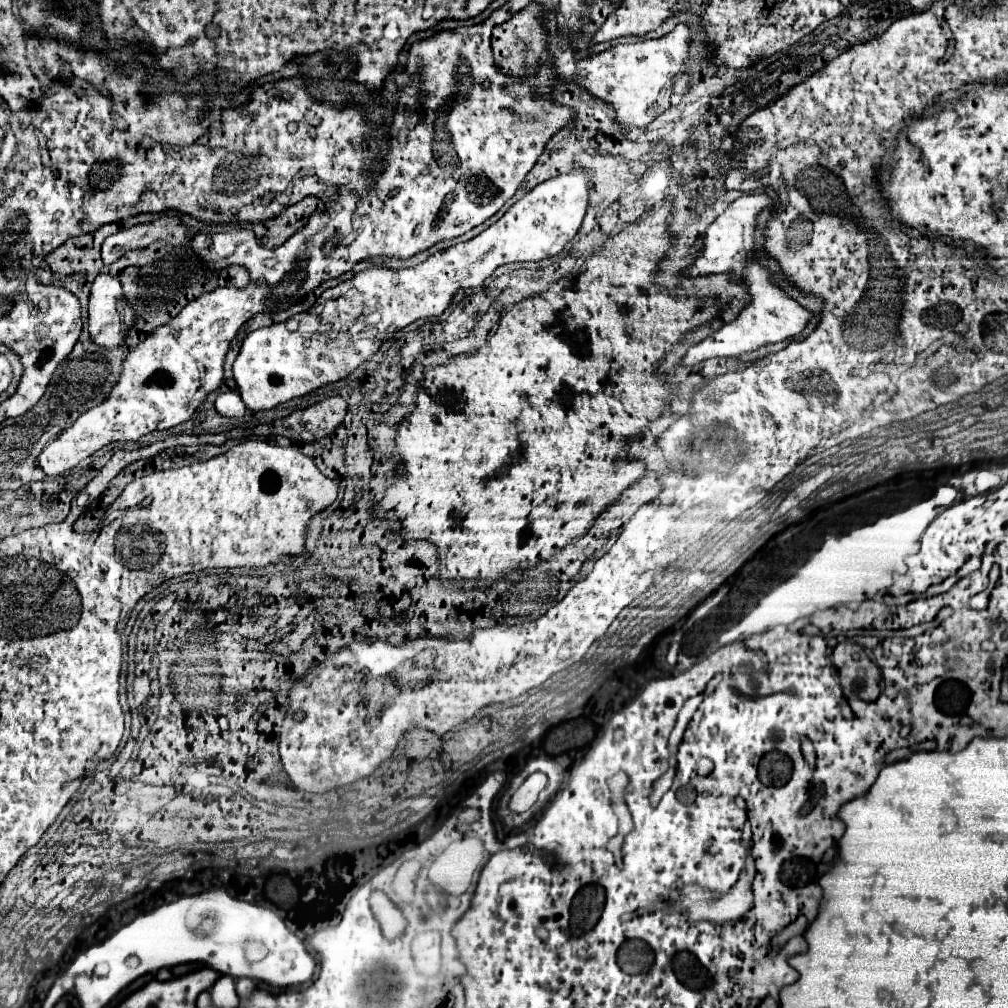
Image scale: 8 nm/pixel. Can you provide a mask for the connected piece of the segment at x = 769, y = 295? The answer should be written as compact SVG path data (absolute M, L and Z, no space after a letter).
M743 194L741 198L737 198L735 202L731 202L719 216L717 220L707 228L705 232L705 252L701 250L699 256L695 258L693 264L689 264L681 276L709 276L709 274L729 274L731 280L739 280L747 286L749 290L749 304L741 310L741 314L725 324L721 330L713 332L711 336L707 336L703 342L691 346L687 350L687 354L681 360L681 366L695 366L703 360L715 358L715 356L737 356L743 352L751 352L757 350L761 346L767 344L775 344L775 342L783 342L787 338L795 338L799 336L799 332L805 328L805 324L809 322L811 314L807 310L803 310L801 306L797 306L795 300L791 300L781 288L777 288L771 278L767 268L759 266L753 260L753 232L755 232L755 222L757 222L757 214L769 204L769 196L767 194Z

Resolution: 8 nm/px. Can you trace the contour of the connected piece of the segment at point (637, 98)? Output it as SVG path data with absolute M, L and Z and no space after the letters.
M677 24L677 28L663 38L647 42L647 50L613 50L613 56L587 56L585 60L575 62L575 74L569 78L569 82L575 82L577 86L585 88L593 98L607 102L613 106L617 122L621 126L647 126L655 116L665 112L669 108L669 98L673 90L673 78L679 74L683 62L687 60L689 50L689 28L685 24Z

